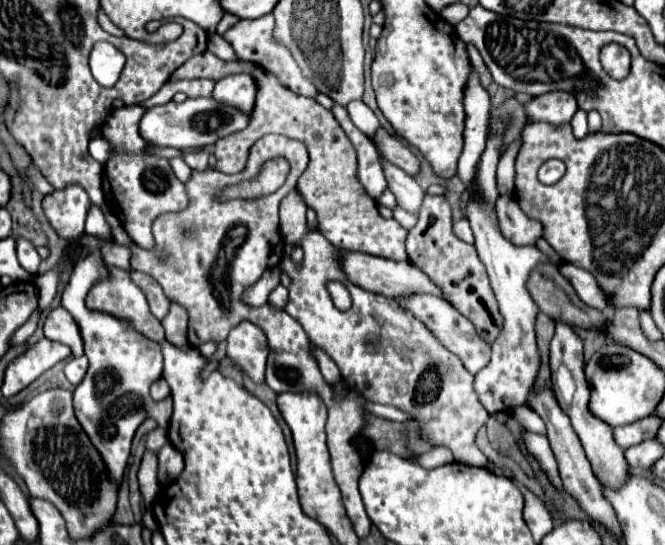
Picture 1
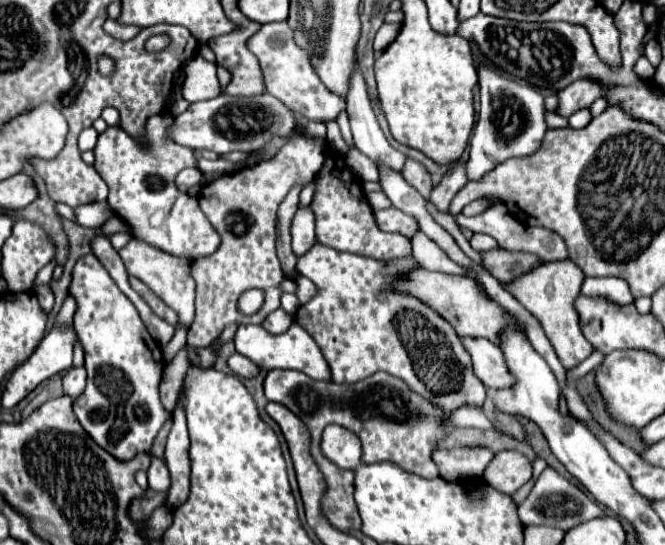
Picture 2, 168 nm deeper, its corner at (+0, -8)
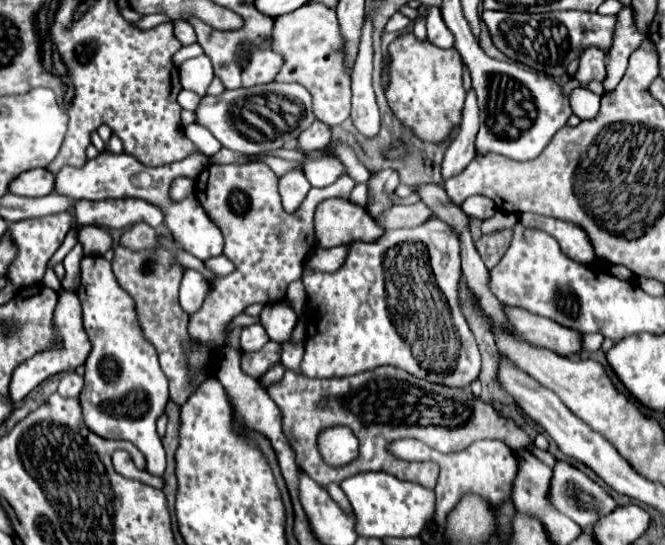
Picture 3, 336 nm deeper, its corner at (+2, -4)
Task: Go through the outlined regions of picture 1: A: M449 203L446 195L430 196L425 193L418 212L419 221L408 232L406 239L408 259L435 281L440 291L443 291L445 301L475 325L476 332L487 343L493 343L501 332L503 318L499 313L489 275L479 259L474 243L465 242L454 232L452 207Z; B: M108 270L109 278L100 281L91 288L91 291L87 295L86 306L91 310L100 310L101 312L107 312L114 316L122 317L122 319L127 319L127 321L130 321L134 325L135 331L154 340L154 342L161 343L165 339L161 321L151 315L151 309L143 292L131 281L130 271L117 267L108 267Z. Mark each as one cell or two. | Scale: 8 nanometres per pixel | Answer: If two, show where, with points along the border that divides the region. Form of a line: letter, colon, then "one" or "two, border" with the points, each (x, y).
A: one
B: one

